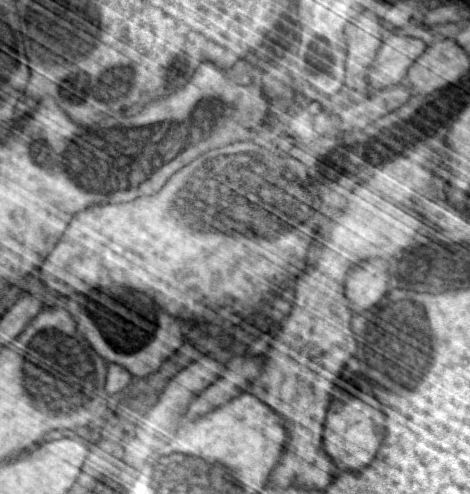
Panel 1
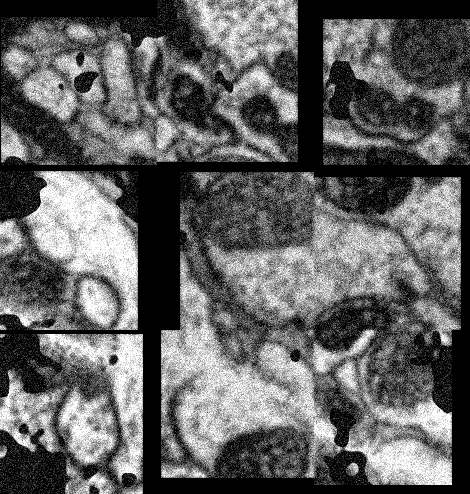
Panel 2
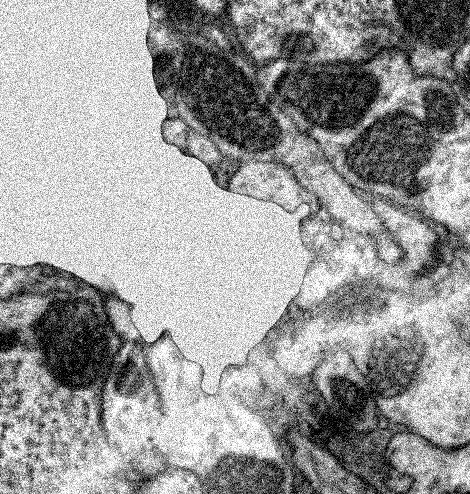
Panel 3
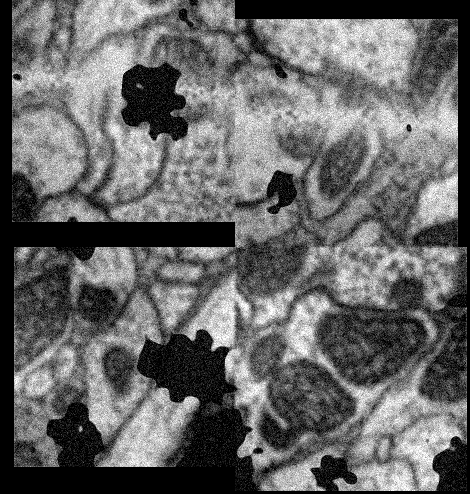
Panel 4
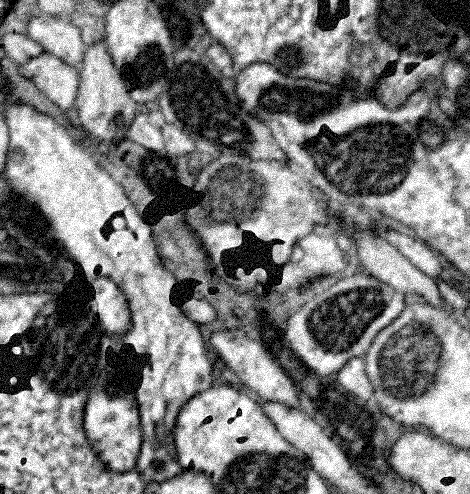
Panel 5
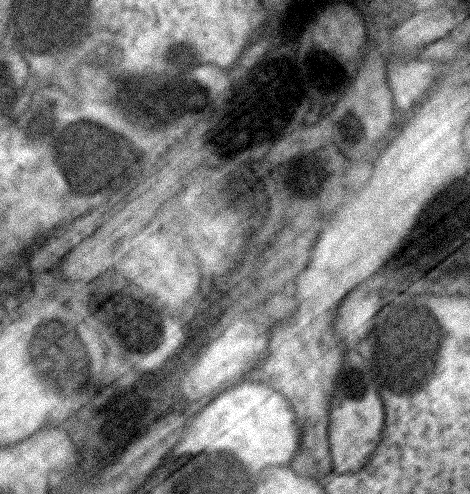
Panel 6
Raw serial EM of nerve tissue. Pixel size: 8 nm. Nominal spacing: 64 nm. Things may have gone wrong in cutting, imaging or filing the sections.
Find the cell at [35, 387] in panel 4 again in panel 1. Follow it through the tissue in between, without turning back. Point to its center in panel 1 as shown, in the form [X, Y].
[302, 124]

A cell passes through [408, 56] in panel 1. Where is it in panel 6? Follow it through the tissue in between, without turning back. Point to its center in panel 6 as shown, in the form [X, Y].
[427, 27]

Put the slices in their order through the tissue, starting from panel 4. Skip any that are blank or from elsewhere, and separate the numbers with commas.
4, 3, 6, 5, 2, 1

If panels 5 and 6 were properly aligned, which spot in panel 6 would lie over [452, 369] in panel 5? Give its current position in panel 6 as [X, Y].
[17, 369]

